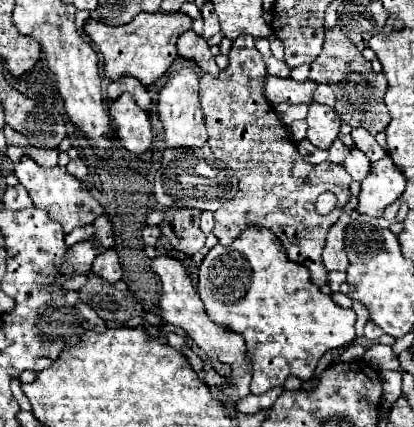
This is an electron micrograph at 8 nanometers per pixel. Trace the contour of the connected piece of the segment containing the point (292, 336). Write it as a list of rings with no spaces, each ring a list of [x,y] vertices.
[[[250,226],[226,248],[216,244],[198,268],[198,294],[216,324],[244,336],[246,356],[252,368],[252,394],[264,394],[270,388],[284,386],[288,376],[308,380],[326,350],[348,346],[356,338],[356,312],[338,306],[332,296],[322,294],[320,288],[312,284],[310,272],[302,268],[302,264],[288,260],[278,238],[266,228]]]

